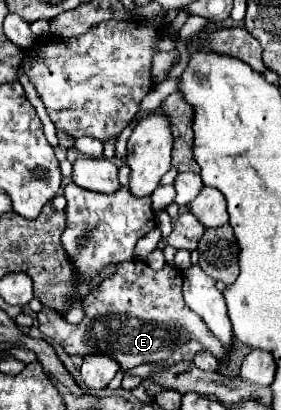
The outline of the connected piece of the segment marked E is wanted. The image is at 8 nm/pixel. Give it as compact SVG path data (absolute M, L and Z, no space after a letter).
M143 260L121 262L121 264L117 264L115 274L111 274L107 280L103 280L97 288L93 288L87 294L85 318L81 324L69 324L59 312L55 312L51 308L43 308L37 318L39 330L43 332L43 336L57 340L69 356L83 358L89 354L105 354L105 356L111 356L115 362L119 362L119 366L123 370L131 370L139 364L169 366L169 364L175 364L181 360L191 362L193 356L201 350L209 350L215 354L217 360L221 360L225 356L221 342L207 330L205 322L191 308L187 308L181 286L183 286L183 272L173 268L171 264L165 264L163 270L155 272Z

